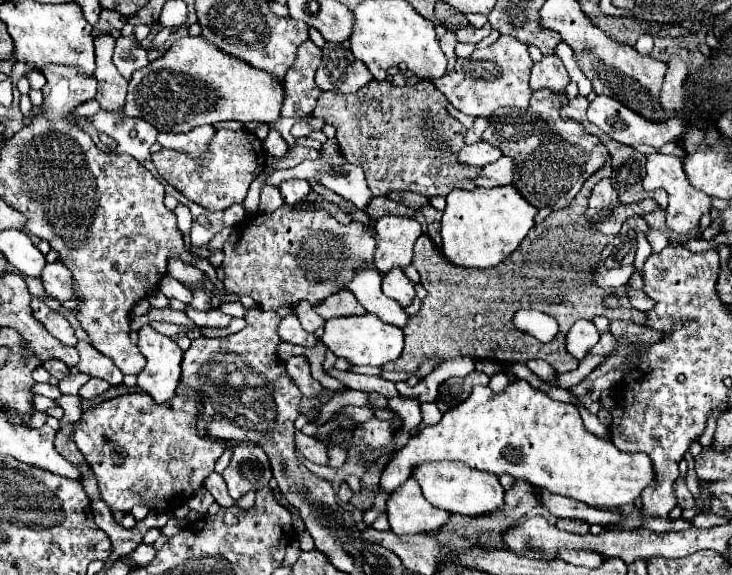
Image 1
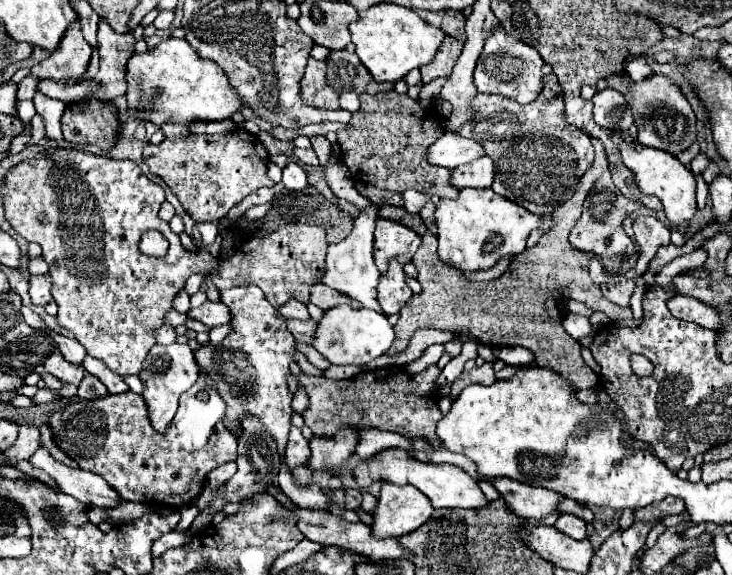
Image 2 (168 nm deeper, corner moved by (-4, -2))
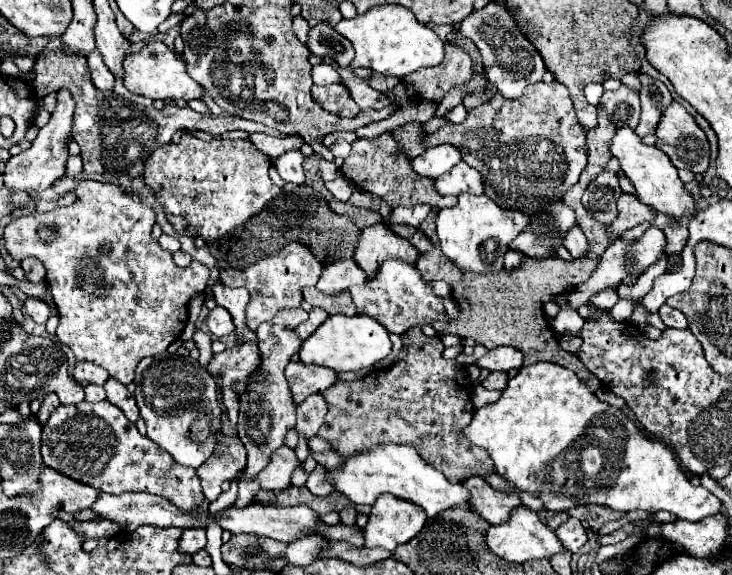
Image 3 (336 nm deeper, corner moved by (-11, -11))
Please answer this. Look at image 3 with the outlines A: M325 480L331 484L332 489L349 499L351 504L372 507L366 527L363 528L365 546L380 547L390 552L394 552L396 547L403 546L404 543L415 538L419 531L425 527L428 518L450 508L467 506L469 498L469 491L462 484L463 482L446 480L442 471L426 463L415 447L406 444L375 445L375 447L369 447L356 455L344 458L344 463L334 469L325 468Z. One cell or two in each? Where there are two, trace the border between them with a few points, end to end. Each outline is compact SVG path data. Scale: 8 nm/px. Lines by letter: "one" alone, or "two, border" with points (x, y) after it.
A: two, border (370, 505), (381, 494), (389, 493), (404, 500), (410, 500), (419, 506), (428, 517)

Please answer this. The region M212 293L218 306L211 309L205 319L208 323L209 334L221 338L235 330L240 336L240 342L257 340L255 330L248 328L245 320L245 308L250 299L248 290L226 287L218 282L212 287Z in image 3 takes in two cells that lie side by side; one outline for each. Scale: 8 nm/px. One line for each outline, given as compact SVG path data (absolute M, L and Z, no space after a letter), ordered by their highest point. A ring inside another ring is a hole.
M218 282L212 287L213 299L218 306L224 307L229 311L235 325L235 331L240 336L240 342L246 340L257 340L255 330L248 328L245 308L248 306L250 294L245 288L226 287Z
M217 306L209 312L205 320L208 323L209 334L211 336L221 338L223 335L227 336L235 330L232 316L229 315L227 309Z

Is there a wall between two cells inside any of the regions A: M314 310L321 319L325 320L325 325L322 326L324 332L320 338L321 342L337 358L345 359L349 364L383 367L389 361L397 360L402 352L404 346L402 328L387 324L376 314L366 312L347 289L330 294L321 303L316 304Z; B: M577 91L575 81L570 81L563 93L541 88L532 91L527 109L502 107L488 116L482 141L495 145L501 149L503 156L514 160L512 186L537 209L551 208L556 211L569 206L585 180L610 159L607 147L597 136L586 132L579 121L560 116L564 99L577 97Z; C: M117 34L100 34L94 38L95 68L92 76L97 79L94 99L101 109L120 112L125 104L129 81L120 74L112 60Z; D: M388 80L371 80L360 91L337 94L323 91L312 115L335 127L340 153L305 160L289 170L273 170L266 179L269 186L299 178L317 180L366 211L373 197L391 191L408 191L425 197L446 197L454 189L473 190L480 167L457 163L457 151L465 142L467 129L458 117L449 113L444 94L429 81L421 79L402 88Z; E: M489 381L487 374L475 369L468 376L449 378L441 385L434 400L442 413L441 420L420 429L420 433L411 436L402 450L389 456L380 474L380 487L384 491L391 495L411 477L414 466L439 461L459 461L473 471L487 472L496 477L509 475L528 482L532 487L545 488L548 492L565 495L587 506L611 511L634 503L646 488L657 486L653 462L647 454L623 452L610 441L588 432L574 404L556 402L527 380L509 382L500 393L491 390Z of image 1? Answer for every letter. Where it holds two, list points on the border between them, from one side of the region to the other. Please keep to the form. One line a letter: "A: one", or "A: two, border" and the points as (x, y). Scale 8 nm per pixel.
A: two, border (366, 312), (355, 315), (339, 315), (325, 321)
B: one
C: one
D: two, border (339, 153), (350, 163), (362, 169), (367, 187), (374, 196)
E: two, border (487, 385), (477, 384), (466, 398), (442, 413)

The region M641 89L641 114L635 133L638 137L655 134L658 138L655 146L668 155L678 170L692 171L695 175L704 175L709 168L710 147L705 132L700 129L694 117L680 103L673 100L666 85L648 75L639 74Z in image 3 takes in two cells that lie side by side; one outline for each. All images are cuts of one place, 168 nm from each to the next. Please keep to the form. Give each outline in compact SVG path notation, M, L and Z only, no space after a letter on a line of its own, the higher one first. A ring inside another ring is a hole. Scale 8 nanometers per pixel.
M639 74L641 89L639 99L641 101L641 114L635 133L638 137L655 134L658 122L662 114L672 104L671 92L666 85L648 75Z
M672 100L672 104L662 114L658 122L655 146L668 155L678 170L692 171L695 175L704 175L709 168L710 147L705 132L700 129L694 117L680 103Z

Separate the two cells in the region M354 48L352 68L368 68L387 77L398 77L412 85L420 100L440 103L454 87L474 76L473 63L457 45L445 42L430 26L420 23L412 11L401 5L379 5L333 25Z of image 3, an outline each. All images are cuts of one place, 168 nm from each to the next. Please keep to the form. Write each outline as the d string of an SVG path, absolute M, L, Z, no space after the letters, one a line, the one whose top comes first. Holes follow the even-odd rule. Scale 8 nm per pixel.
M379 5L352 18L343 18L333 25L335 31L348 39L354 48L352 68L368 68L387 77L403 79L422 68L435 67L441 63L445 43L430 26L420 23L412 11L401 5Z
M445 42L441 63L435 67L419 69L401 81L412 85L420 100L438 104L454 87L468 82L474 74L468 54L457 45Z

